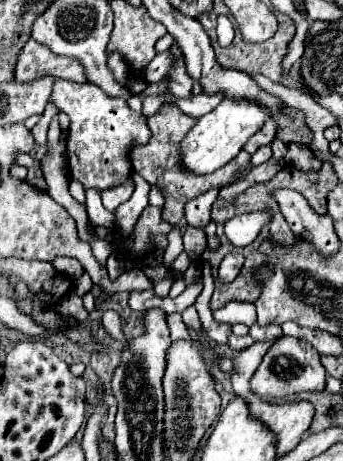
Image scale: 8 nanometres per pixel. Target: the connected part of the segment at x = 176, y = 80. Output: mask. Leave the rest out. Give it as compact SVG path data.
M177 44L171 46L171 52L175 54L177 62L175 62L173 70L169 72L169 80L171 80L169 90L171 90L175 96L179 96L179 98L191 98L191 96L193 96L193 78L185 74L183 54L181 54L181 50L179 50Z

